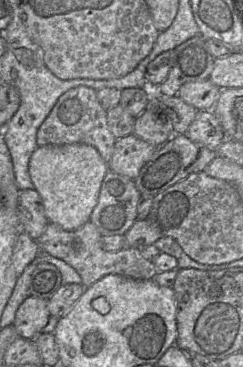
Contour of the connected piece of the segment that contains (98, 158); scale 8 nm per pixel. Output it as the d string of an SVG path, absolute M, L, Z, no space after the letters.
M83 143L38 146L29 160L30 178L42 198L47 219L66 231L74 231L90 221L108 170L108 163L98 150Z

